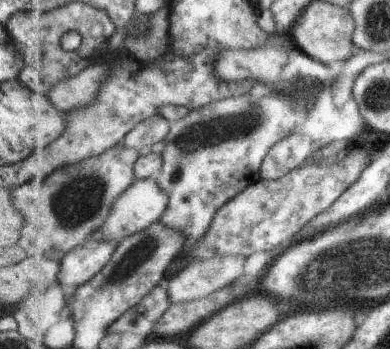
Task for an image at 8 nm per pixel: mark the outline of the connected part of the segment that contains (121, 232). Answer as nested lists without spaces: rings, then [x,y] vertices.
[[[139,178],[113,203],[105,222],[91,238],[101,239],[118,245],[127,237],[137,234],[149,226],[159,222],[161,215],[167,210],[168,194],[158,185],[155,178]]]

